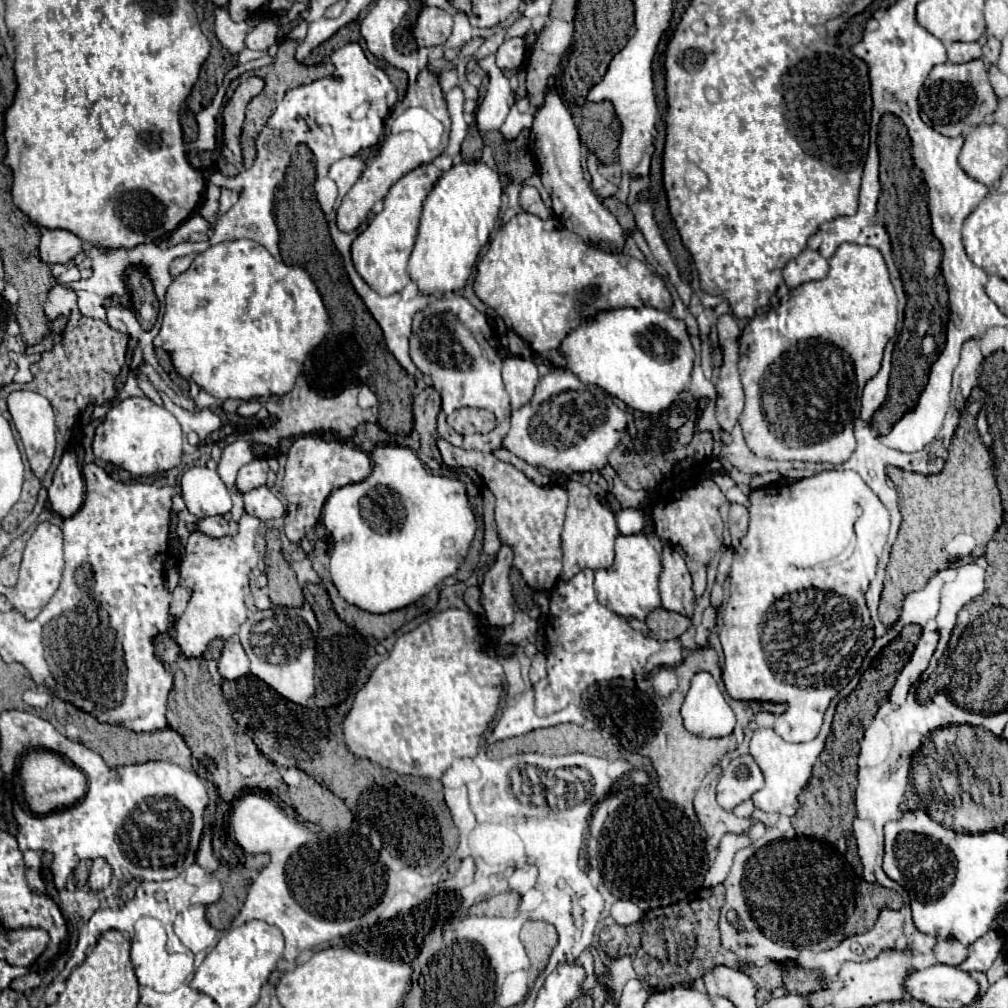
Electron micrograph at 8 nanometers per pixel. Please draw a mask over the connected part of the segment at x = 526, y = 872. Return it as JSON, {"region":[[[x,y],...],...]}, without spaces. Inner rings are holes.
{"region":[[[525,865],[509,877],[509,887],[511,887],[511,891],[515,891],[519,895],[525,895],[529,889],[535,887],[535,881],[537,881],[537,867],[535,865]]]}

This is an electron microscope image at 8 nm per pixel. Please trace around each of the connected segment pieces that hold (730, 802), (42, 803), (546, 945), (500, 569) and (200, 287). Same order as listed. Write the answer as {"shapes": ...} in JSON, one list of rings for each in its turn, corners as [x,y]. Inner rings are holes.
{"shapes":[[[[751,755],[735,757],[717,783],[717,803],[733,811],[739,803],[751,799],[763,787],[763,773]]],[[[31,751],[23,759],[21,767],[18,767],[17,781],[21,786],[24,805],[37,813],[45,815],[61,807],[69,807],[77,803],[85,791],[87,791],[87,781],[82,771],[79,771],[75,765],[67,763],[61,755],[51,753],[51,751]]],[[[529,921],[521,929],[521,943],[531,959],[531,973],[529,981],[533,983],[537,975],[547,967],[549,955],[557,945],[557,931],[551,923],[543,921]]],[[[503,545],[495,557],[495,563],[483,577],[479,601],[487,613],[487,621],[491,627],[507,627],[513,623],[513,597],[509,583],[511,559],[511,547]]],[[[251,239],[227,241],[199,253],[191,267],[173,279],[165,293],[165,315],[155,347],[169,353],[175,371],[195,381],[215,399],[257,399],[285,395],[293,389],[307,353],[317,347],[331,327],[323,299],[301,267],[275,261],[261,243]]]]}

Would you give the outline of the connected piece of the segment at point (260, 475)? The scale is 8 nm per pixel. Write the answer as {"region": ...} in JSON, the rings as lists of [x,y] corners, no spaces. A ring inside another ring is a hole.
{"region":[[[253,459],[251,463],[247,463],[247,465],[243,465],[239,469],[239,475],[237,475],[237,481],[235,481],[237,489],[241,493],[247,493],[247,491],[251,491],[255,487],[265,485],[267,471],[269,471],[269,467],[267,467],[265,459]]]}

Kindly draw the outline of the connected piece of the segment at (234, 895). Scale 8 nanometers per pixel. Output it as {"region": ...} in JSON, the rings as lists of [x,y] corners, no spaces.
{"region":[[[245,854],[244,856],[246,859],[244,868],[241,868],[241,871],[234,871],[231,892],[222,892],[220,899],[207,908],[206,919],[218,930],[229,928],[233,918],[244,904],[249,884],[270,861],[267,854]]]}

